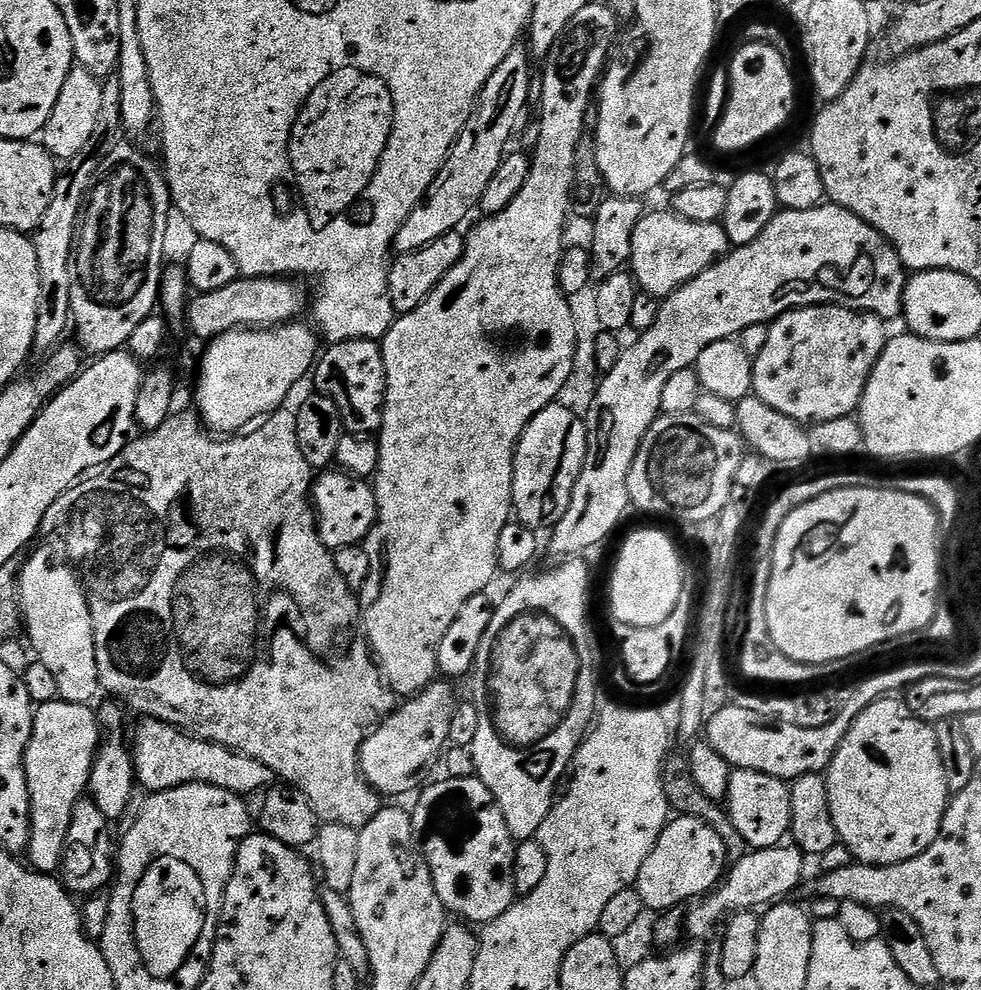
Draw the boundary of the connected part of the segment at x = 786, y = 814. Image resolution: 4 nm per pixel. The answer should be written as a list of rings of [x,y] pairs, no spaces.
[[[735,769],[728,786],[726,811],[749,849],[783,845],[790,832],[790,787],[785,781],[758,770]]]

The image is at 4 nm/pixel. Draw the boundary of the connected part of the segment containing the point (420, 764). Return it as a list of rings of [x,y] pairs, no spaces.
[[[433,682],[415,696],[405,699],[391,716],[381,719],[379,725],[364,737],[364,745],[360,747],[360,772],[368,784],[385,797],[404,796],[412,791],[415,793],[429,779],[427,776],[435,770],[436,763],[441,763],[449,747],[450,718],[454,718],[454,710],[458,703],[458,697],[452,693],[448,684],[451,683]]]

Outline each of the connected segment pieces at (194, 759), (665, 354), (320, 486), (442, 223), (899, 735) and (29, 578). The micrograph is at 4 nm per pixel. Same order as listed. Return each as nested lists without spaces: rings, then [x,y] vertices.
[[[144,718],[136,728],[136,744],[134,740],[134,759],[136,761],[136,778],[141,789],[145,788],[145,793],[165,792],[178,786],[187,784],[209,784],[218,786],[222,790],[230,790],[236,796],[245,798],[251,797],[251,792],[259,793],[273,787],[274,777],[270,766],[262,766],[254,758],[246,754],[234,751],[221,744],[215,744],[209,740],[201,740],[199,736],[184,731],[183,728],[175,724],[167,724],[164,720],[154,720]]]
[[[825,202],[810,210],[777,211],[775,218],[766,226],[766,230],[762,230],[762,234],[758,234],[758,238],[754,238],[754,242],[733,247],[728,255],[723,256],[706,270],[702,270],[702,274],[698,274],[693,280],[686,282],[678,290],[674,290],[668,296],[663,297],[660,309],[658,310],[658,318],[654,318],[654,326],[650,326],[650,330],[639,333],[635,337],[636,341],[629,348],[627,345],[621,351],[614,370],[603,373],[602,379],[599,381],[596,393],[594,394],[593,405],[590,406],[586,413],[586,423],[588,425],[588,453],[586,454],[586,462],[578,474],[578,482],[574,482],[574,494],[570,498],[570,506],[566,510],[566,514],[562,514],[562,518],[550,532],[550,535],[552,535],[552,552],[556,555],[556,558],[572,558],[577,554],[584,554],[580,552],[586,551],[587,548],[592,548],[595,544],[602,543],[619,526],[620,519],[627,512],[630,512],[630,501],[628,498],[630,470],[634,466],[634,458],[642,446],[644,436],[650,430],[650,426],[656,420],[657,416],[661,415],[660,403],[662,402],[662,389],[666,387],[666,382],[670,382],[673,374],[678,374],[678,370],[686,370],[687,368],[693,367],[696,359],[702,354],[702,350],[706,350],[706,346],[714,346],[714,342],[722,342],[723,340],[739,337],[740,332],[746,330],[746,326],[769,325],[773,320],[781,316],[783,312],[787,312],[788,309],[807,308],[810,304],[842,304],[851,306],[857,310],[873,312],[881,320],[892,322],[895,316],[897,319],[904,311],[904,288],[908,285],[908,278],[909,273],[906,271],[903,262],[898,258],[896,247],[881,232],[874,230],[874,226],[870,226],[862,218],[858,218],[858,214],[854,214],[837,204]]]
[[[324,470],[314,480],[314,507],[318,521],[320,540],[330,550],[363,544],[367,540],[370,530],[376,525],[376,490],[367,479],[357,478],[343,470]]]
[[[517,46],[502,58],[502,66],[490,74],[486,86],[476,97],[470,118],[460,131],[456,145],[448,155],[448,161],[438,170],[434,182],[426,190],[426,194],[414,206],[410,218],[398,230],[394,245],[397,253],[412,252],[415,248],[434,242],[434,238],[442,238],[442,234],[457,231],[460,223],[473,211],[479,209],[480,199],[486,191],[490,178],[494,178],[494,170],[504,160],[509,151],[508,143],[512,140],[512,131],[528,104],[528,95],[533,95],[532,64],[527,47]]]
[[[881,698],[860,709],[860,713],[856,715],[856,720],[848,727],[848,732],[842,738],[842,742],[836,747],[834,758],[829,762],[826,769],[830,814],[834,818],[839,843],[846,845],[849,853],[862,864],[897,864],[922,854],[938,838],[940,823],[944,817],[944,811],[948,809],[950,799],[948,783],[946,782],[946,770],[942,770],[942,757],[938,755],[938,738],[936,737],[935,727],[927,720],[918,719],[903,699],[901,699],[902,701],[892,699]]]
[[[40,548],[28,561],[24,564],[24,569],[18,572],[18,599],[20,601],[20,614],[23,623],[28,628],[27,643],[30,645],[31,651],[34,653],[35,659],[46,664],[47,669],[54,674],[57,682],[57,694],[59,699],[65,700],[68,704],[86,704],[91,705],[92,699],[96,695],[101,695],[100,675],[98,674],[98,658],[96,657],[96,635],[94,634],[94,626],[92,625],[92,615],[90,614],[90,606],[88,605],[87,593],[85,592],[81,579],[77,576],[75,569],[70,567],[63,559],[62,561],[54,558],[53,554],[46,548]]]

